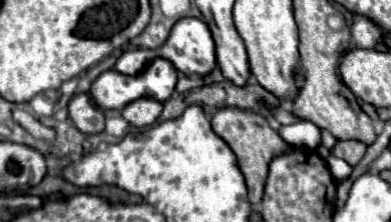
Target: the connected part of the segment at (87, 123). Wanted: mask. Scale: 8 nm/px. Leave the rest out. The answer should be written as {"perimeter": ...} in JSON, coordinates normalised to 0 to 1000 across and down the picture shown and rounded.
{"perimeter":[[[199,419],[174,464],[174,518],[184,554],[220,608],[266,590],[266,500],[235,455],[225,419]]]}

